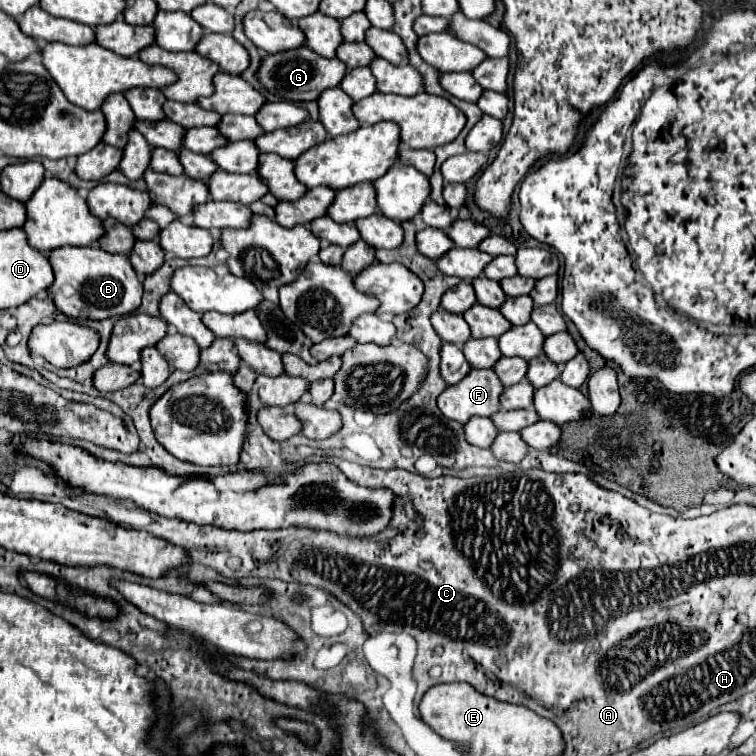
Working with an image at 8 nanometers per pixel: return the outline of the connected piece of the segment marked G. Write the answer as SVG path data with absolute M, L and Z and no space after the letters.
M302 46L300 50L288 50L280 54L272 54L262 60L262 66L258 70L258 80L272 92L278 94L290 102L304 102L304 100L318 100L318 96L326 88L340 86L342 78L346 76L346 66L338 58L322 58L314 50Z

